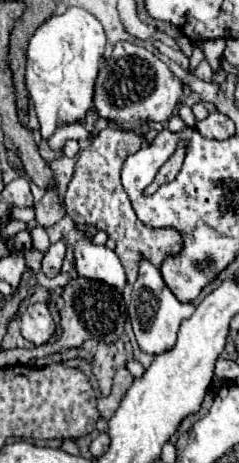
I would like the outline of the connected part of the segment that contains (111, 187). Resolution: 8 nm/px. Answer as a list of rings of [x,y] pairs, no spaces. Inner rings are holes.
[[[104,128],[100,130],[88,148],[84,148],[78,156],[74,176],[68,184],[66,192],[66,214],[76,224],[90,224],[96,230],[102,230],[116,242],[116,256],[120,258],[128,282],[134,284],[138,277],[140,260],[150,260],[156,268],[162,266],[162,260],[178,254],[182,250],[182,236],[174,228],[150,228],[138,220],[138,216],[132,210],[130,198],[126,196],[126,190],[120,182],[120,170],[126,160],[126,156],[138,152],[138,148],[144,148],[148,140],[132,130],[120,130],[120,128]]]

